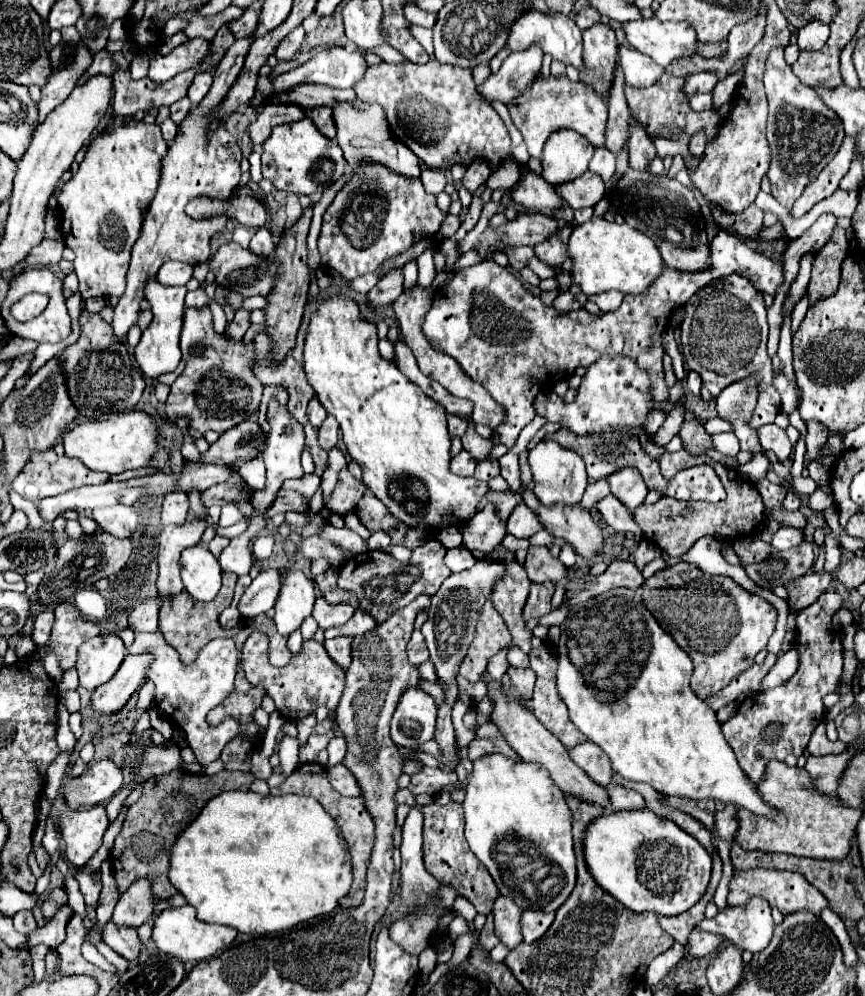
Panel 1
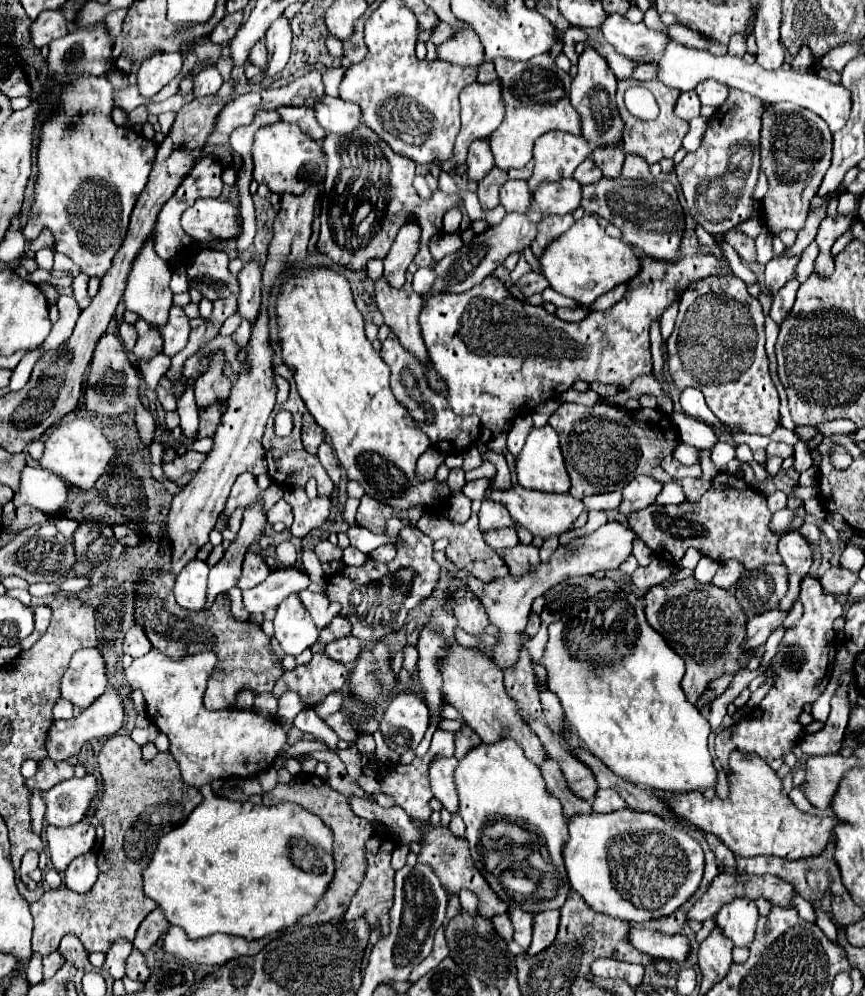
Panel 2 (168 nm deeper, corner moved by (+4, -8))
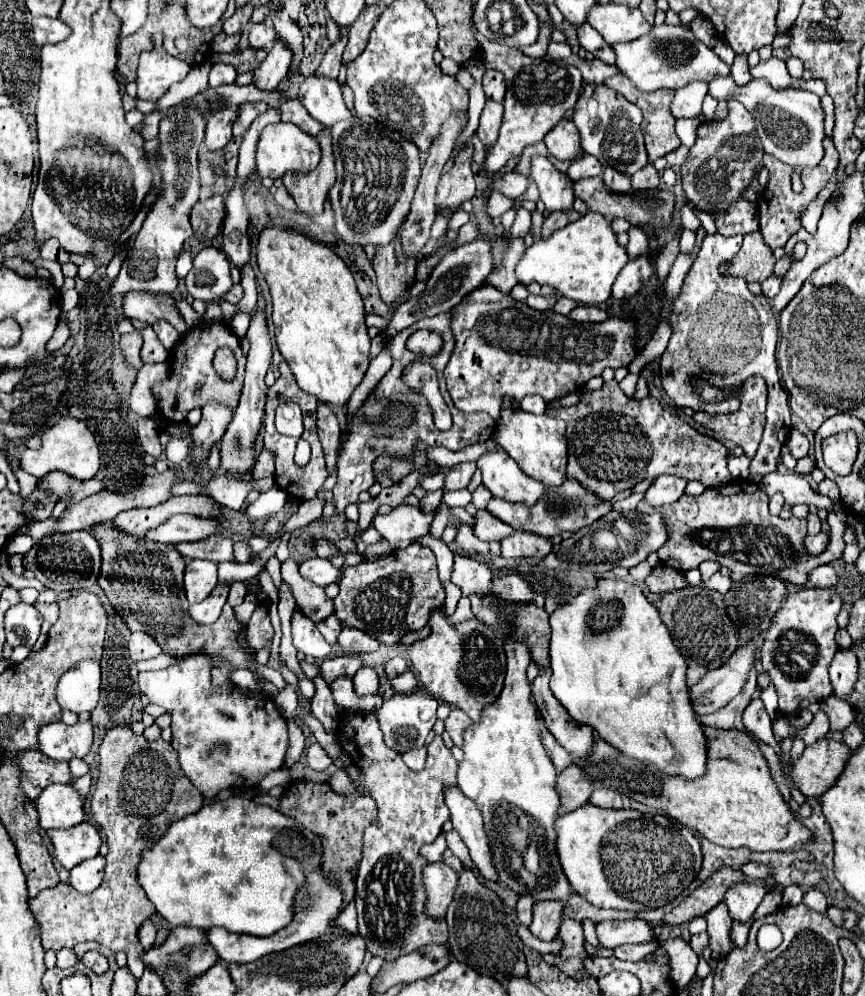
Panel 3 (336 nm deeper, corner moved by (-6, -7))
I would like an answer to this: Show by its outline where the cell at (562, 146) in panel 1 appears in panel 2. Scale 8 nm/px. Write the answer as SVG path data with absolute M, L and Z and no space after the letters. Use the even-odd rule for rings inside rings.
M546 132L534 144L534 174L528 186L534 190L542 180L570 178L572 172L592 152L590 144L568 132Z

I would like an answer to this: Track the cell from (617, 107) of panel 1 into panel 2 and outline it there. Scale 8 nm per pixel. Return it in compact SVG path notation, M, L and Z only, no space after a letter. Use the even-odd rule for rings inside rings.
M596 148L592 152L594 156L594 164L602 170L602 174L606 178L618 178L622 164L624 164L624 150L620 148Z

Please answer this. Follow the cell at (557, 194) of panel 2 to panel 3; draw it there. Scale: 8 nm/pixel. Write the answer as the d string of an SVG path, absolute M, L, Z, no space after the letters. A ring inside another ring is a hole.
M540 155L532 157L532 179L538 185L540 199L546 205L546 211L568 211L574 205L574 181L554 169L554 165Z

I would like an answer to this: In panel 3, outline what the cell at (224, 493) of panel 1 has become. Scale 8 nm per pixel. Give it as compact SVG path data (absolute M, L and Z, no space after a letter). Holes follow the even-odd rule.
M262 449L256 465L252 469L252 479L262 479L262 477L272 477L274 475L274 457L270 449Z

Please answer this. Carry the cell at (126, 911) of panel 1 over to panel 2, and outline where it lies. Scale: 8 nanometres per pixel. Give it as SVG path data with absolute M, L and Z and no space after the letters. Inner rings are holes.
M118 940L118 944L114 944L114 948L110 948L106 952L106 962L104 962L104 970L112 974L112 978L116 980L122 980L126 976L124 972L124 966L126 966L126 960L130 956L130 950L132 950L132 944L128 940Z

